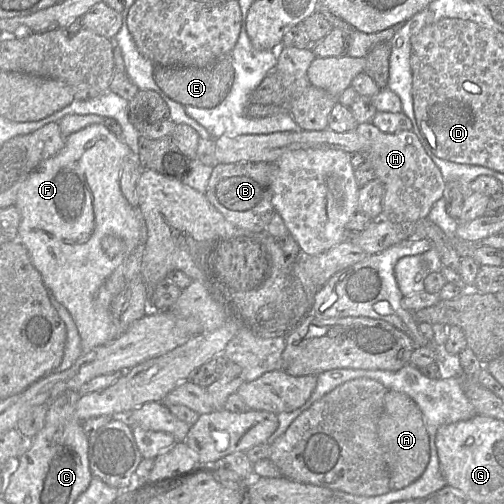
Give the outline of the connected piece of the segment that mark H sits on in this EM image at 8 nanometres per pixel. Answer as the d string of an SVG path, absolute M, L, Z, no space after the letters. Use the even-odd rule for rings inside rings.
M372 122L357 124L355 131L369 141L365 159L371 161L375 177L384 185L382 217L394 223L417 222L427 218L433 204L444 196L446 182L419 137L412 130L385 133Z

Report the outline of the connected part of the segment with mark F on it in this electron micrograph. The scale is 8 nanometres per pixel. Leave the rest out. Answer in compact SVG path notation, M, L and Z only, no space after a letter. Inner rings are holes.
M104 123L89 125L68 136L58 154L42 162L28 175L14 205L20 213L20 224L15 238L27 250L32 264L41 274L51 296L72 316L81 339L83 353L118 337L110 307L104 307L98 302L97 293L106 279L143 239L145 249L144 218L140 210L127 201L120 188L120 174L126 160L133 160L132 152L126 143L111 133ZM109 235L117 236L125 242L124 253L115 257L105 253L102 240Z

